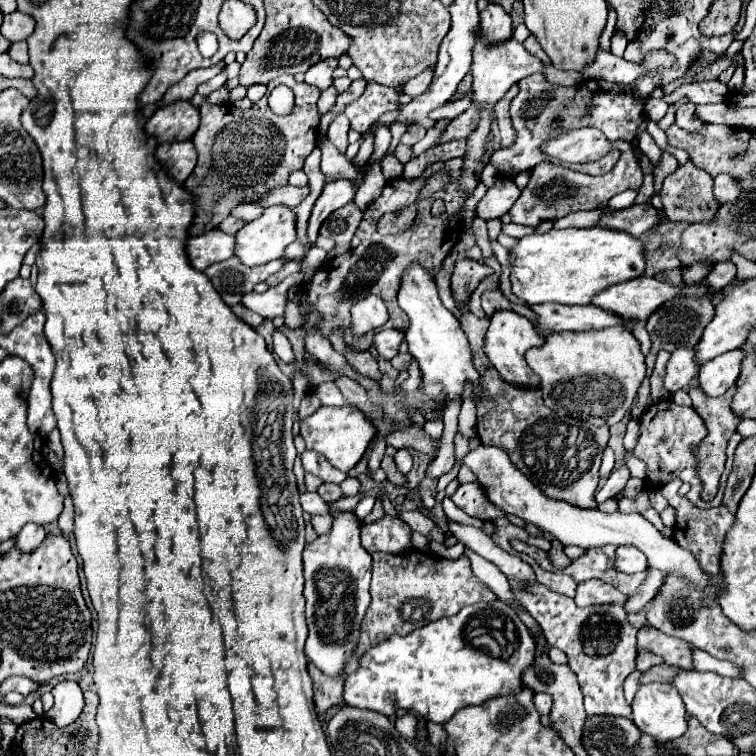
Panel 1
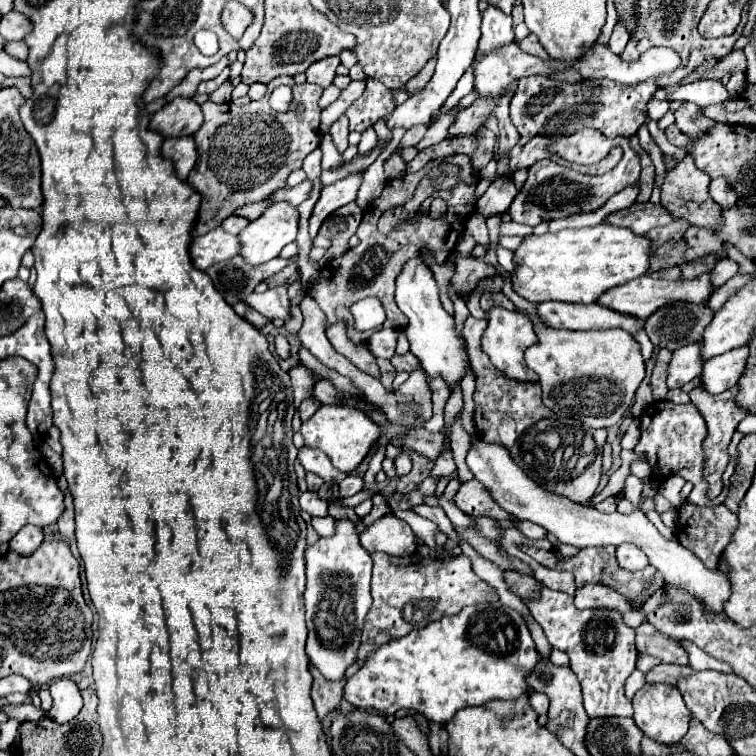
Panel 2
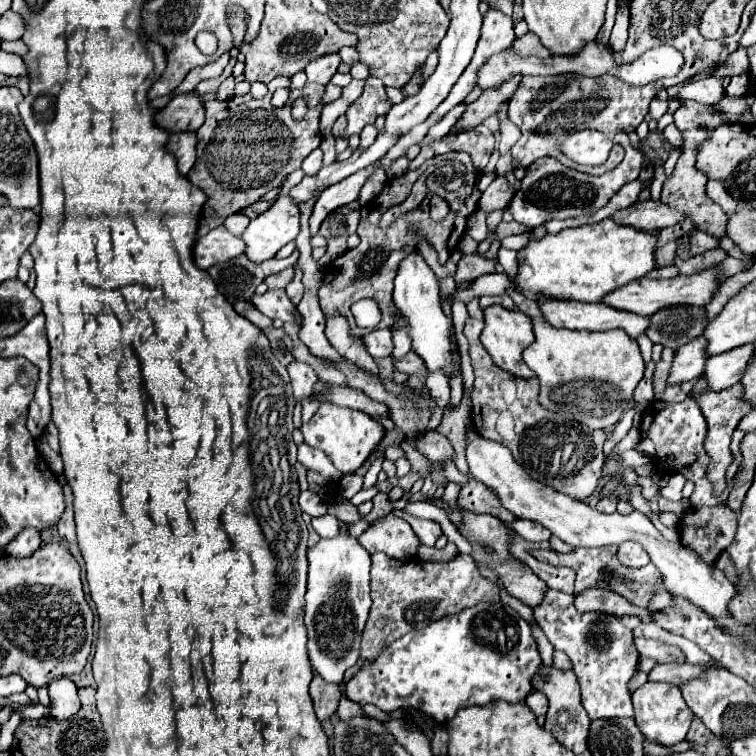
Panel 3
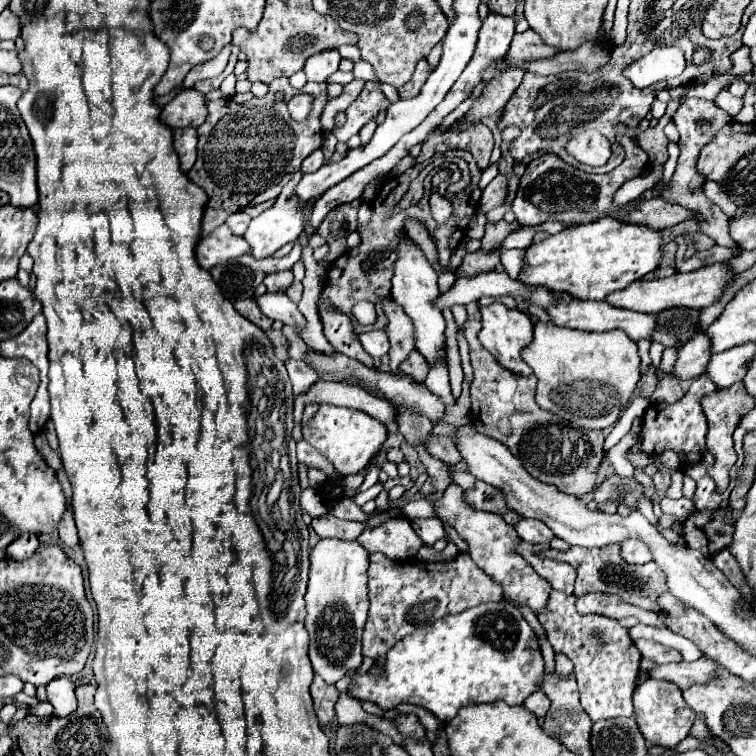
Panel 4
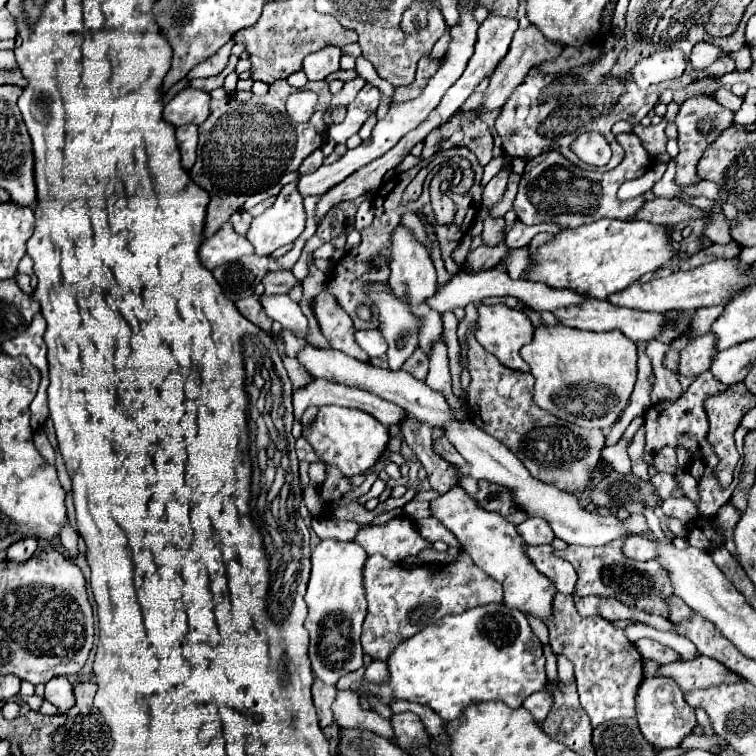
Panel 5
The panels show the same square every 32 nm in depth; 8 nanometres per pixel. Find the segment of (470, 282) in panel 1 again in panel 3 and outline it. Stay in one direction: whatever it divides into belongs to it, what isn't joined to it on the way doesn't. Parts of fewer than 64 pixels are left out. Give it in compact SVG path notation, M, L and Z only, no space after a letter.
M466 254L458 262L458 270L454 278L456 282L474 280L474 276L482 276L484 272L496 272L496 266L498 266L496 258L486 258L482 254Z

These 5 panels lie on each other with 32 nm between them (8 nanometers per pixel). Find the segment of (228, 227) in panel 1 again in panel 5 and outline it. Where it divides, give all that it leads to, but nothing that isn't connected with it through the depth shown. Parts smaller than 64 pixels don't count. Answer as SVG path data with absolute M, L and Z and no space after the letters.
M240 210L240 212L236 212L236 214L230 216L230 222L232 222L232 226L236 226L236 232L246 234L248 228L250 228L250 224L252 224L252 216L250 216L250 212Z

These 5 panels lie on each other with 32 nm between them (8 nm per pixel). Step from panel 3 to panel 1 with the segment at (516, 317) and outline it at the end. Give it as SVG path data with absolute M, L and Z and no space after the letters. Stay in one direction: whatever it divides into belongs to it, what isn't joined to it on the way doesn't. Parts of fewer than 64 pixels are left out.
M496 310L490 316L490 328L484 338L484 352L488 354L490 362L496 366L496 370L506 382L514 382L518 386L540 386L538 376L528 368L524 360L524 352L540 344L542 344L542 338L536 334L534 324L528 318L516 314L514 310Z

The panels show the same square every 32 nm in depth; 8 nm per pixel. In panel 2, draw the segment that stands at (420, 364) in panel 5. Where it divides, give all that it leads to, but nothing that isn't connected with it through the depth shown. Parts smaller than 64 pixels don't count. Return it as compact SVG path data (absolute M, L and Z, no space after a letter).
M408 352L408 354L404 354L404 356L394 356L394 358L392 358L392 364L394 364L396 370L404 370L404 372L422 370L420 360L418 360L412 352Z

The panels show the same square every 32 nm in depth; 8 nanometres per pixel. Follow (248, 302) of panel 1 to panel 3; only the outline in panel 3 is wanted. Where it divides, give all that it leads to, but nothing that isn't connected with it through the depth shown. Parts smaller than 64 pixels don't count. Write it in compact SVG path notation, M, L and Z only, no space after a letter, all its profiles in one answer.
M268 290L266 294L254 294L250 302L256 304L256 308L272 320L280 318L282 322L296 322L296 320L302 322L302 316L298 314L296 306L290 302L284 290L276 290L276 292Z

